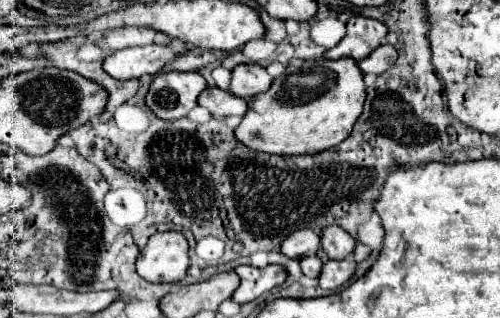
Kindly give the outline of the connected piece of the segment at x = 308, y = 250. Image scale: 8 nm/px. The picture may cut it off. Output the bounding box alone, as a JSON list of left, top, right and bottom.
[282,229,320,259]

